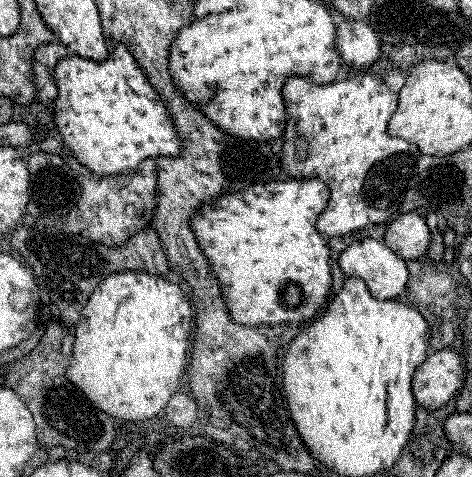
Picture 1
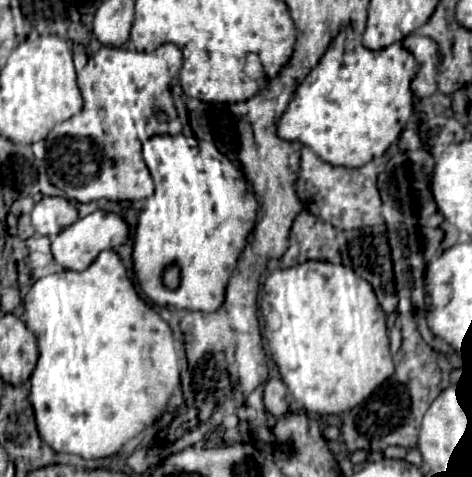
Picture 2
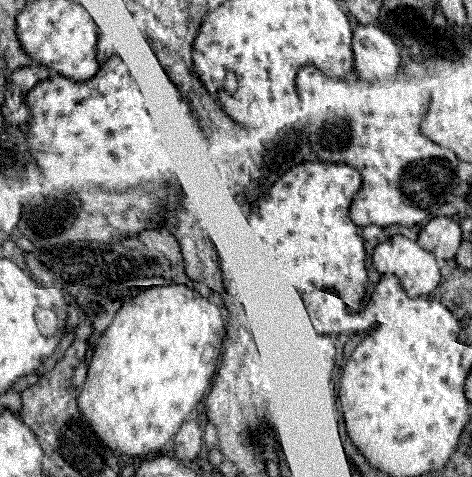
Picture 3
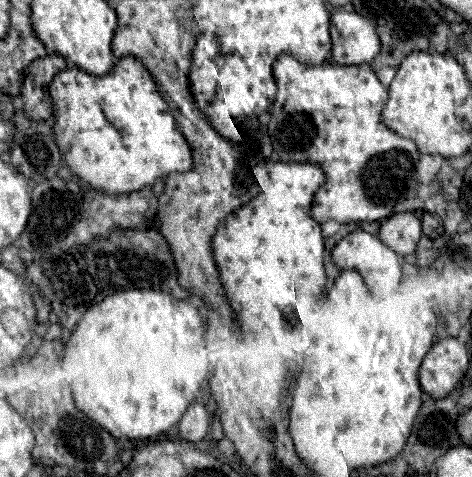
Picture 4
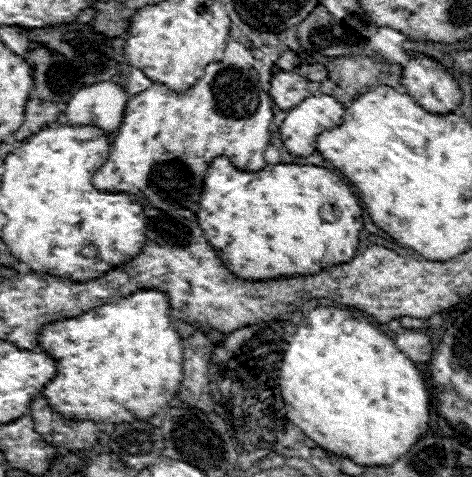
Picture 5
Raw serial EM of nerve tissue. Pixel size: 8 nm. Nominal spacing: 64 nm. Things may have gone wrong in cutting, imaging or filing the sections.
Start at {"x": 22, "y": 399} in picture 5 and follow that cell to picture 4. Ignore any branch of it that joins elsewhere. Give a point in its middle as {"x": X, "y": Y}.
{"x": 70, "y": 21}

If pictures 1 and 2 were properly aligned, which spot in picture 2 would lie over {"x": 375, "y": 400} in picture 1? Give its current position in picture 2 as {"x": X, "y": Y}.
{"x": 79, "y": 376}

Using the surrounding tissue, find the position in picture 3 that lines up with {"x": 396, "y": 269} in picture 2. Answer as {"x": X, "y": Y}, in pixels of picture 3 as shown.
{"x": 92, "y": 291}

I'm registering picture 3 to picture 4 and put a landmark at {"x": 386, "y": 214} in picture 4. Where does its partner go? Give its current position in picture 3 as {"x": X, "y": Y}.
{"x": 425, "y": 220}

